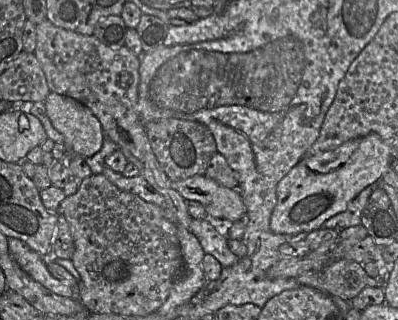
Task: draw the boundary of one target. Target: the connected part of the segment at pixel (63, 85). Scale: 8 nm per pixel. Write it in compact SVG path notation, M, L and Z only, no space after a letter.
M45 19L36 25L34 51L45 73L51 92L73 98L87 106L99 120L104 137L113 141L127 161L134 164L145 180L165 198L165 206L175 216L177 223L188 228L192 217L186 200L172 188L151 148L146 128L138 113L139 57L126 45L111 48L97 37L80 34L54 25Z

